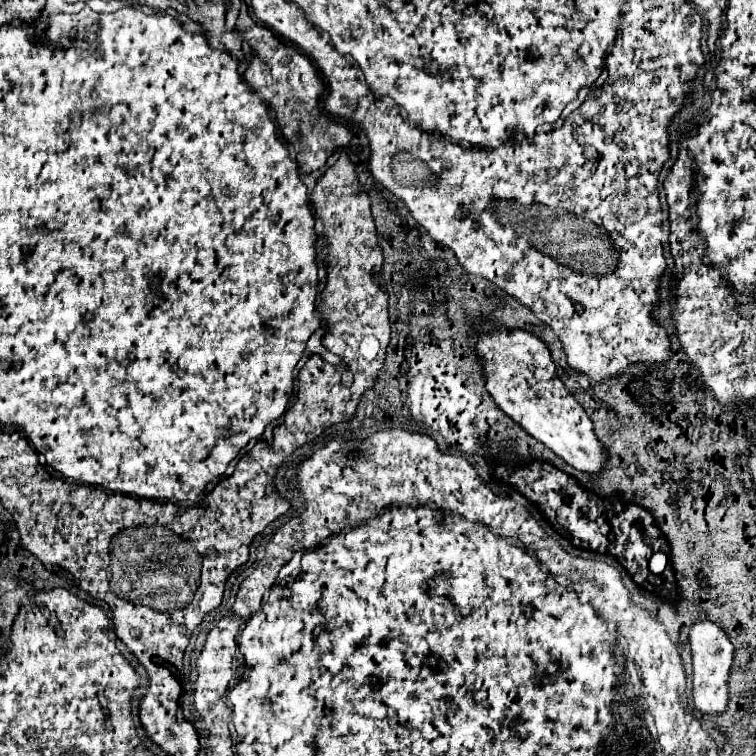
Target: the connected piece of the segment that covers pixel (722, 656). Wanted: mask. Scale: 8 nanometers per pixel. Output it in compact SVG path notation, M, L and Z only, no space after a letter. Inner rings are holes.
M701 620L689 628L689 646L693 656L693 704L703 714L721 714L727 708L727 676L733 662L733 644L713 622Z

